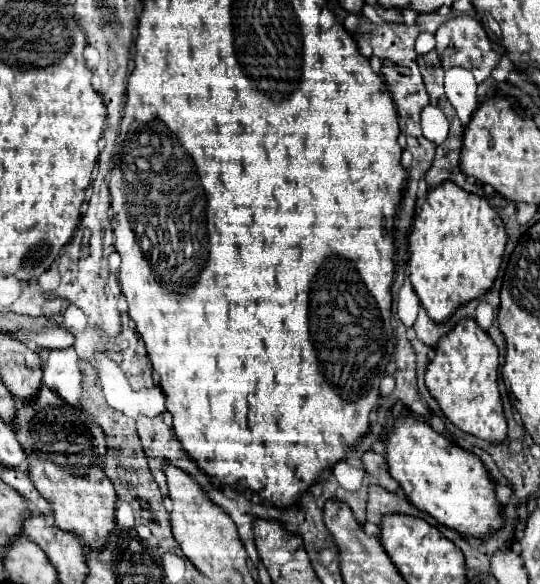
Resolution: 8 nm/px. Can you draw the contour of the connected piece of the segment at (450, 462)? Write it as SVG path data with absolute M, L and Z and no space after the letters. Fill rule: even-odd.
M415 416L399 418L397 424L393 426L393 430L387 432L385 446L387 446L385 460L387 460L389 472L401 484L403 492L407 494L409 502L415 508L419 508L421 512L427 512L439 524L443 524L459 534L473 536L473 538L487 538L503 526L501 506L499 506L497 496L495 496L495 484L493 484L493 478L489 476L489 472L485 470L483 462L477 456L451 444L441 434L437 434L425 420L415 418Z

